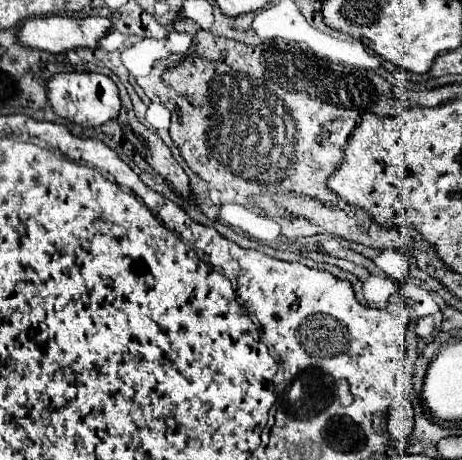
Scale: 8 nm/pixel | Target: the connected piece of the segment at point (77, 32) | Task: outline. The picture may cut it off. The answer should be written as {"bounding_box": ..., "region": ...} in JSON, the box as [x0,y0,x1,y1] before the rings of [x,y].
{"bounding_box":[16,16,112,54],"region":[[[48,16],[48,18],[28,18],[18,30],[16,40],[22,46],[30,46],[36,50],[46,50],[50,54],[68,52],[74,48],[96,48],[96,42],[110,32],[112,24],[108,18],[88,16],[88,18],[72,18],[72,16]]]}

